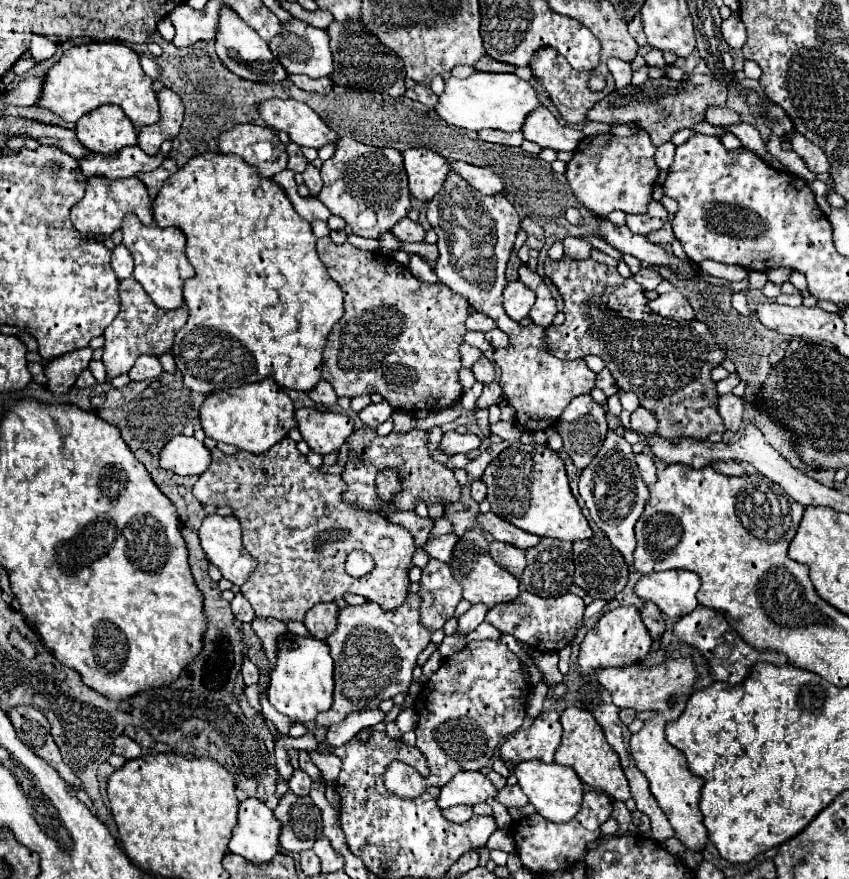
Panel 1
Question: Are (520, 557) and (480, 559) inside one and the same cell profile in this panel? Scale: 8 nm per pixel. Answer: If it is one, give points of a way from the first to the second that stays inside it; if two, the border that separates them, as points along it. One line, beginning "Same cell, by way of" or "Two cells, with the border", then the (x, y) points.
Two cells, with the border (488, 544), (490, 556), (496, 561), (496, 564), (499, 564), (504, 570), (508, 570), (510, 574), (513, 574), (521, 581)

